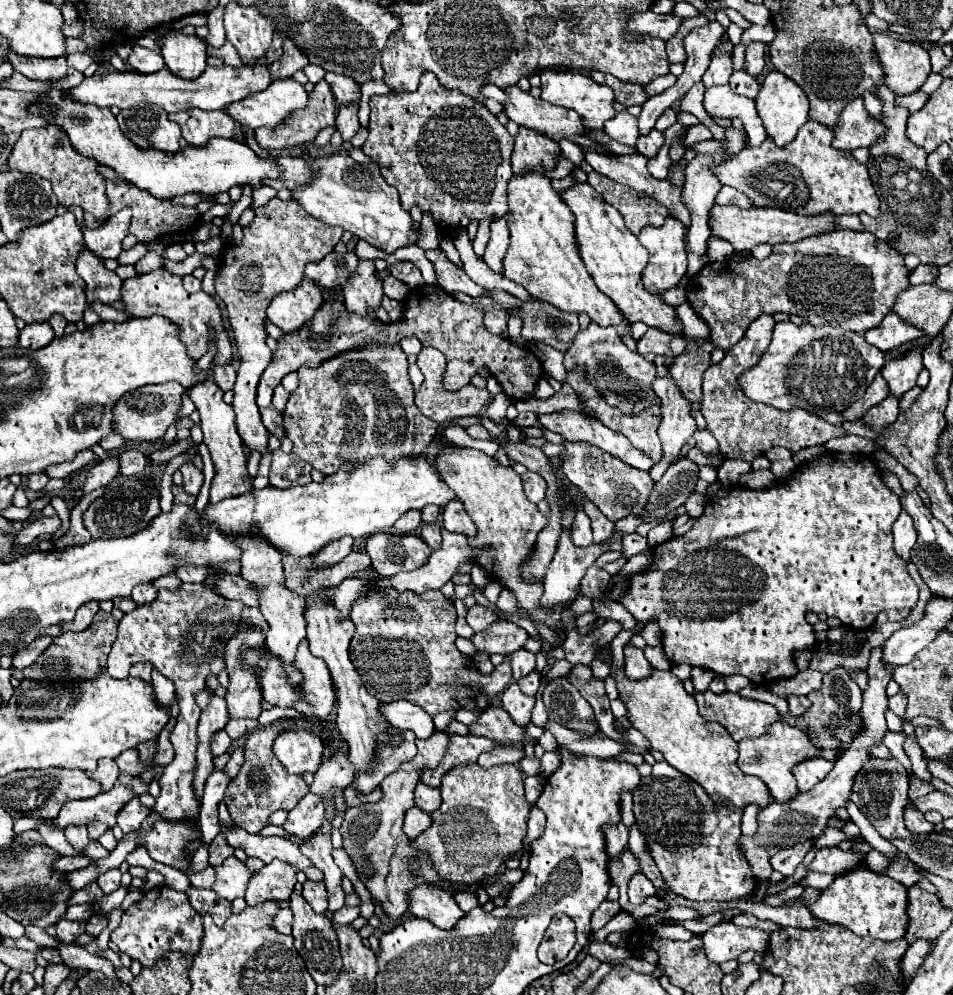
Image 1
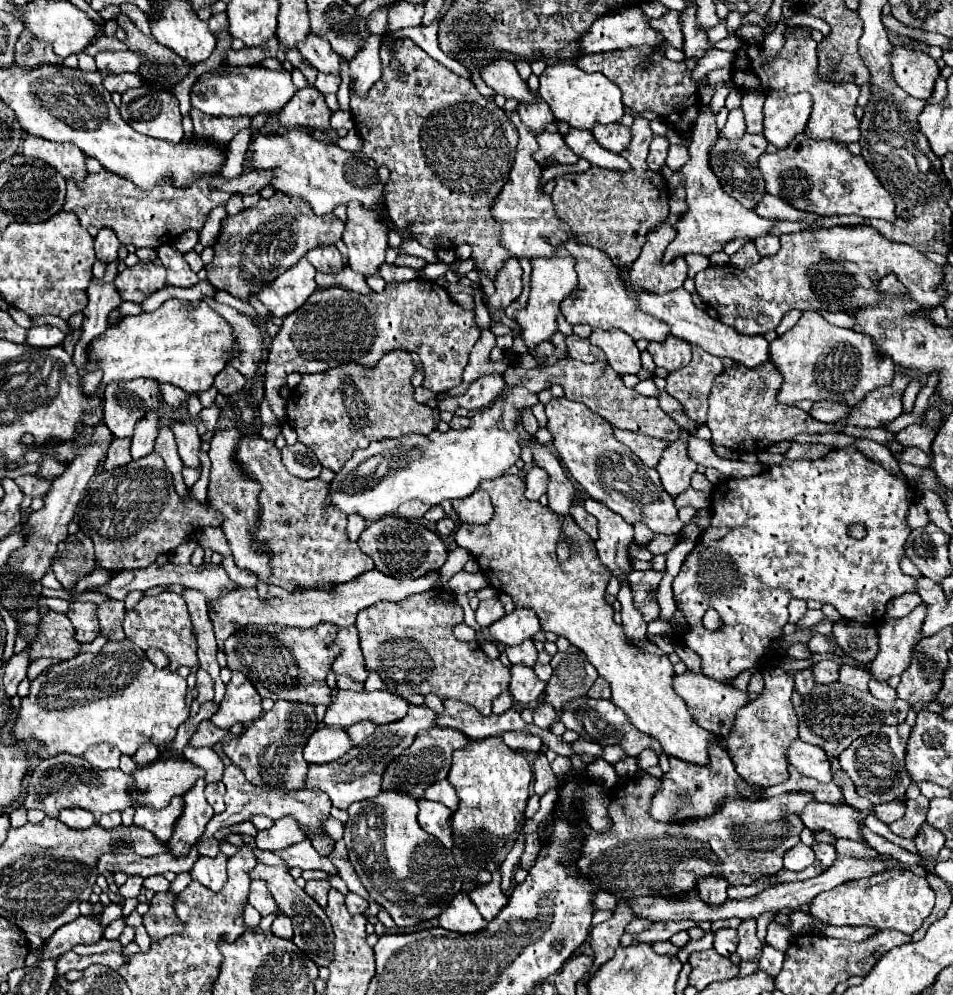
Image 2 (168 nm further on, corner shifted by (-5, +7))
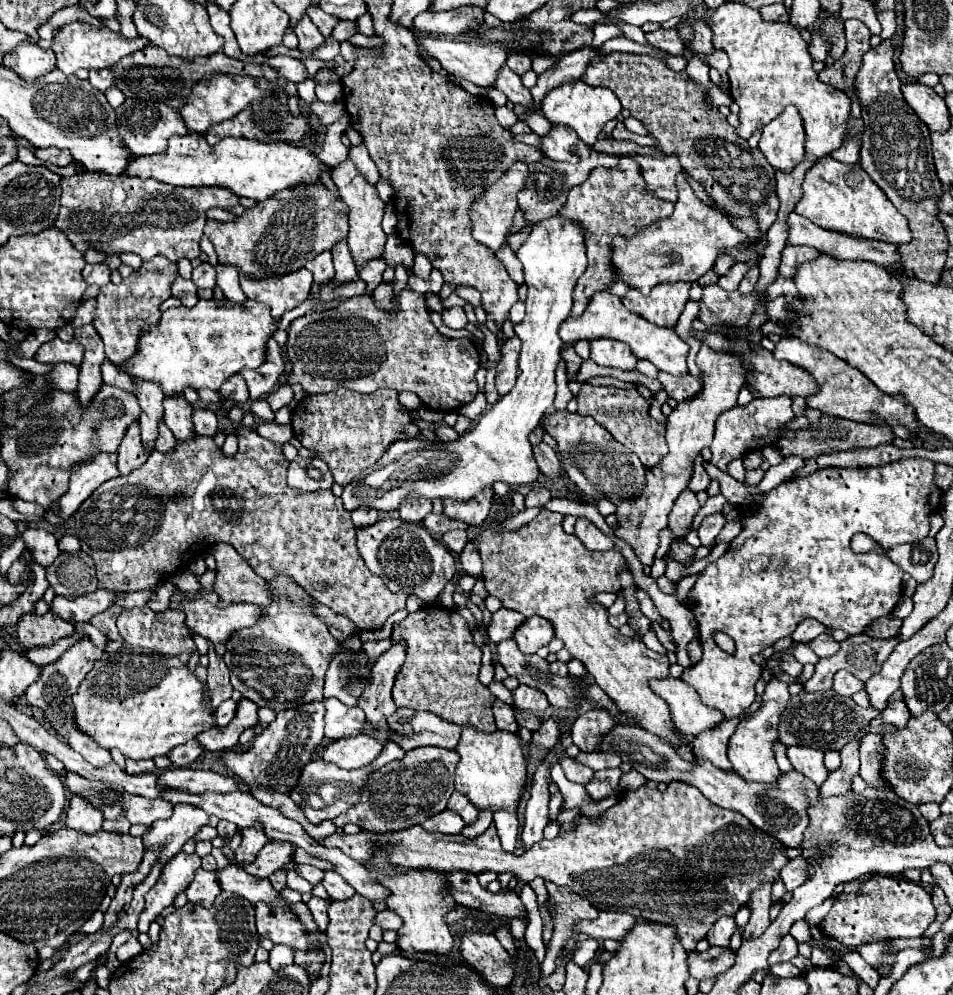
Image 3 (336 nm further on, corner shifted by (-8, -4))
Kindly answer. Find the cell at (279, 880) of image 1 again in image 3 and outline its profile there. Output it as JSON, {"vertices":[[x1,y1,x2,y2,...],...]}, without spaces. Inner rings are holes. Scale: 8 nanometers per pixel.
{"vertices":[[258,902,256,906,256,928,258,934,262,938,270,938,274,944,286,944,292,946,296,950,294,962,308,966,308,974,310,976,318,976,324,958,320,958,320,962,316,962,316,954,312,954,308,950,308,940,306,940,306,928,298,922,296,916,292,916,284,904,264,904],[312,964,312,968,310,968]]}

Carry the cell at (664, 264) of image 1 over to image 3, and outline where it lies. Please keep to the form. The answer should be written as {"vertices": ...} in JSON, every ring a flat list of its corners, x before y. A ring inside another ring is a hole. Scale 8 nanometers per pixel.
{"vertices":[[688,282,660,284,650,292,650,296,644,296,640,290,630,288,622,302,628,310,640,314,642,318,656,326,674,326,684,310,688,292,690,292]]}

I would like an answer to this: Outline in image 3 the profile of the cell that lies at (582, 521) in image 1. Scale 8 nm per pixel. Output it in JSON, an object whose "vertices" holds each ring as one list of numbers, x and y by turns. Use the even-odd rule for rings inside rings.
{"vertices":[[578,518,578,522,576,522,576,532,574,532,578,538,580,538,580,542,588,548,588,550,610,550,610,548,614,548,614,544,612,544,612,540,600,530,600,528,596,528,590,520,586,520,586,518]]}

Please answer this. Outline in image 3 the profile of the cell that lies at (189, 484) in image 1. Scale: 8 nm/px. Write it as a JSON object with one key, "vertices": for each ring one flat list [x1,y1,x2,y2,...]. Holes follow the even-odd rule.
{"vertices":[[184,398,164,400,164,422,178,442,188,442,196,436,192,422,192,408,186,404]]}

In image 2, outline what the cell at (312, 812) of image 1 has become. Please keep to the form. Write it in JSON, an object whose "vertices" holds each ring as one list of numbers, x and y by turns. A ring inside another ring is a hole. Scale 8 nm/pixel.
{"vertices":[[283,817,283,819,275,821,273,827,265,829,265,831,259,831,257,837,255,837,255,845,261,851,271,851,273,853,273,851,285,849,293,843,299,843,303,839,305,839,305,835,299,829,297,821,293,821,291,817]]}

